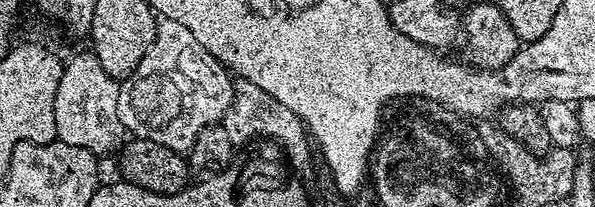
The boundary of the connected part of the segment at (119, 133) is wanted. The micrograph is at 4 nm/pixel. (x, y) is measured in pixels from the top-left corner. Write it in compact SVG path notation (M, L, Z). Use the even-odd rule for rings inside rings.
M91 52L77 54L70 62L64 63L65 71L59 80L59 92L55 92L55 132L56 141L71 144L75 148L87 148L91 153L104 156L118 149L126 137L126 130L119 120L119 92L118 79L107 76L103 72L103 64Z

